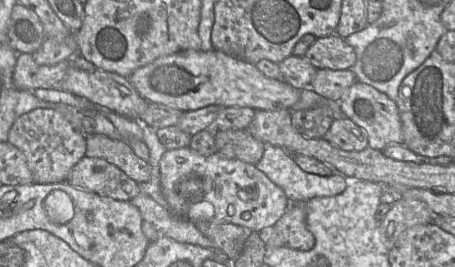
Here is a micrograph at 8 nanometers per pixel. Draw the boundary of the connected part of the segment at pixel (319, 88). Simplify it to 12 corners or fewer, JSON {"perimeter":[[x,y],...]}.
{"perimeter":[[317,69],[307,88],[339,102],[356,82],[352,69]]}

